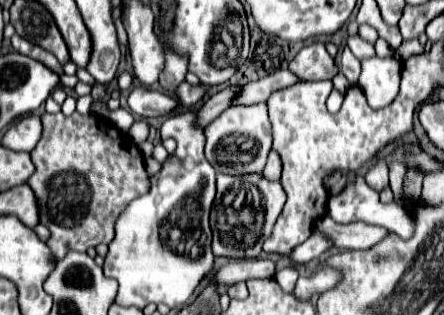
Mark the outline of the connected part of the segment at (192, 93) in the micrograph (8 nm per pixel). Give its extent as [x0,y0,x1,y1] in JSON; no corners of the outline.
[175,82,205,108]

